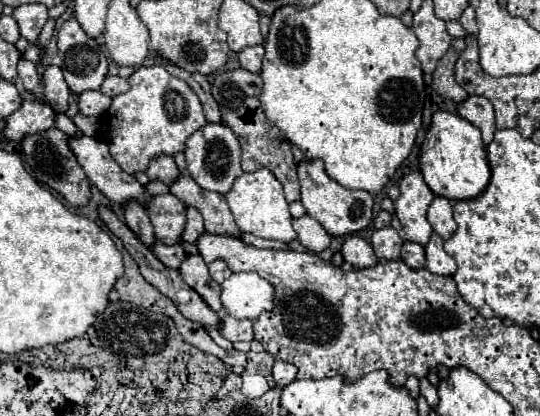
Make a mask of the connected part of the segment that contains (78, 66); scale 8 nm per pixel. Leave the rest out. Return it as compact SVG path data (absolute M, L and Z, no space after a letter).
M68 19L58 29L58 57L60 57L58 61L64 73L64 79L74 95L80 95L82 91L92 91L92 89L98 91L100 85L104 83L108 73L108 59L100 49L100 45L96 43L96 39L88 37L76 19Z

